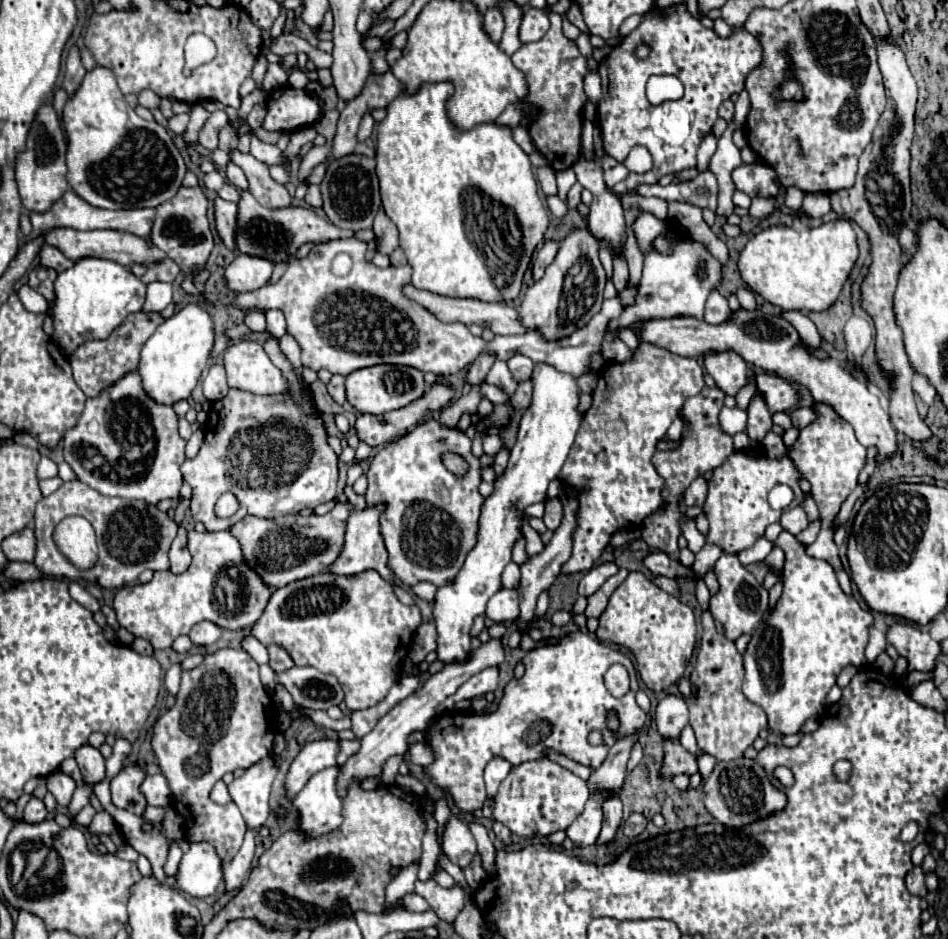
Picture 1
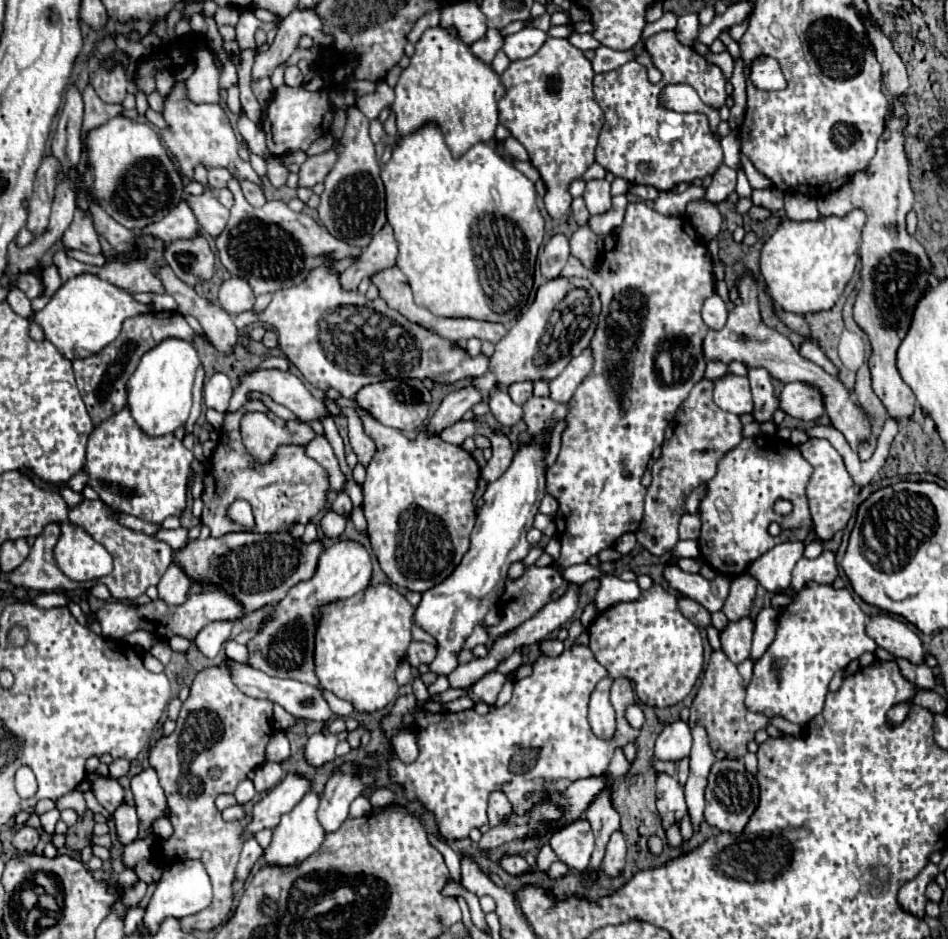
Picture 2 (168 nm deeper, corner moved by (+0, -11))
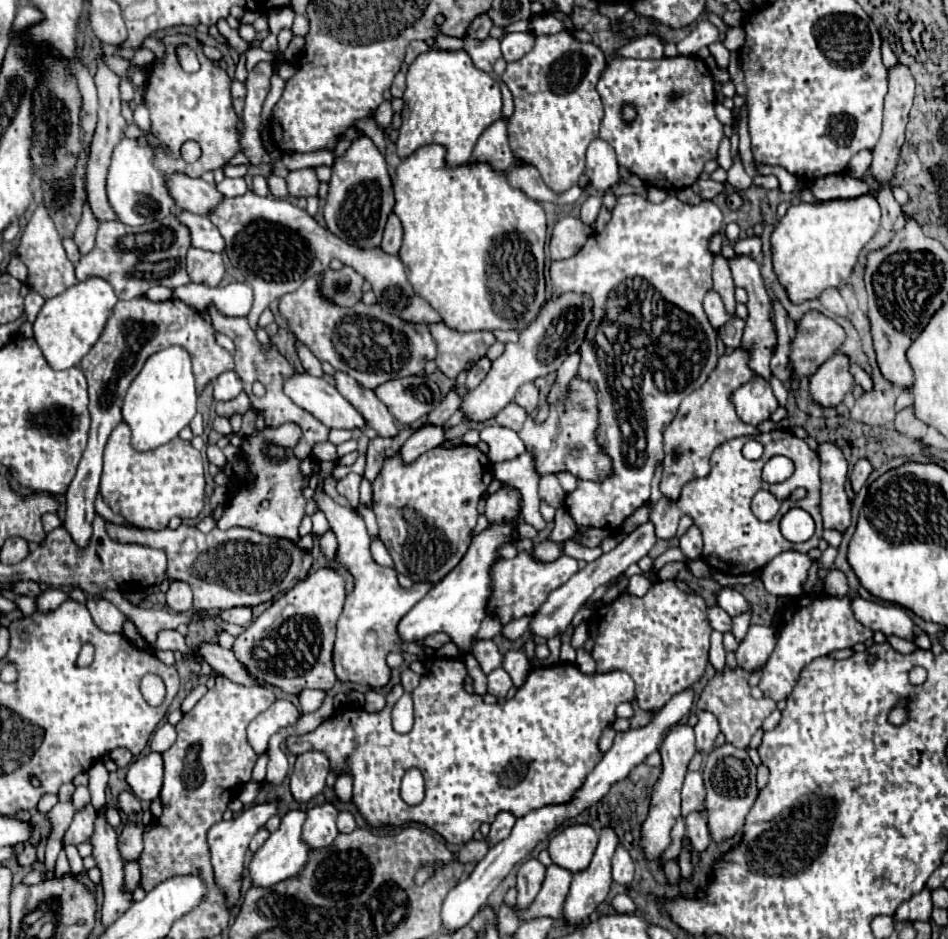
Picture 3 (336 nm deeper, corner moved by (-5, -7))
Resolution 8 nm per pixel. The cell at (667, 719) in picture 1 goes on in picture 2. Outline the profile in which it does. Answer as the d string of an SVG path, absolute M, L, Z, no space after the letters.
M678 719L668 723L658 735L654 755L660 761L680 761L682 757L690 755L690 747L692 747L690 727L682 719Z

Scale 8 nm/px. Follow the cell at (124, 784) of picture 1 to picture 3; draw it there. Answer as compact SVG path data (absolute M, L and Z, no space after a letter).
M125 825L123 827L123 831L119 835L117 847L119 847L121 859L125 863L139 859L141 851L143 851L143 839L141 839L141 835L143 835L143 831L139 827L135 827L135 825Z

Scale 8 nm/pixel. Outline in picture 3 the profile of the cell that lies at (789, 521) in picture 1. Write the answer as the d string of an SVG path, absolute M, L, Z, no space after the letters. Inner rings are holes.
M783 551L761 569L765 589L773 595L795 597L803 593L803 583L811 569L811 559L799 551ZM779 575L779 579L773 579Z

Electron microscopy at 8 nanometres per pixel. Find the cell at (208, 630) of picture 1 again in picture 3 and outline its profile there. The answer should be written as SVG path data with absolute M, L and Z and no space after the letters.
M233 607L233 609L225 609L221 611L221 617L227 621L227 623L235 623L235 625L241 625L241 627L247 627L253 619L251 615L251 607Z

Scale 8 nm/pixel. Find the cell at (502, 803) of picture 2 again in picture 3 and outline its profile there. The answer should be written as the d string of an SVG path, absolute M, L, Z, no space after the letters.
M501 811L501 813L497 815L497 819L491 823L489 835L485 837L485 841L489 843L489 847L493 847L493 845L497 845L499 841L507 839L509 833L511 833L511 829L513 829L513 825L515 825L515 817L509 815L507 811Z

